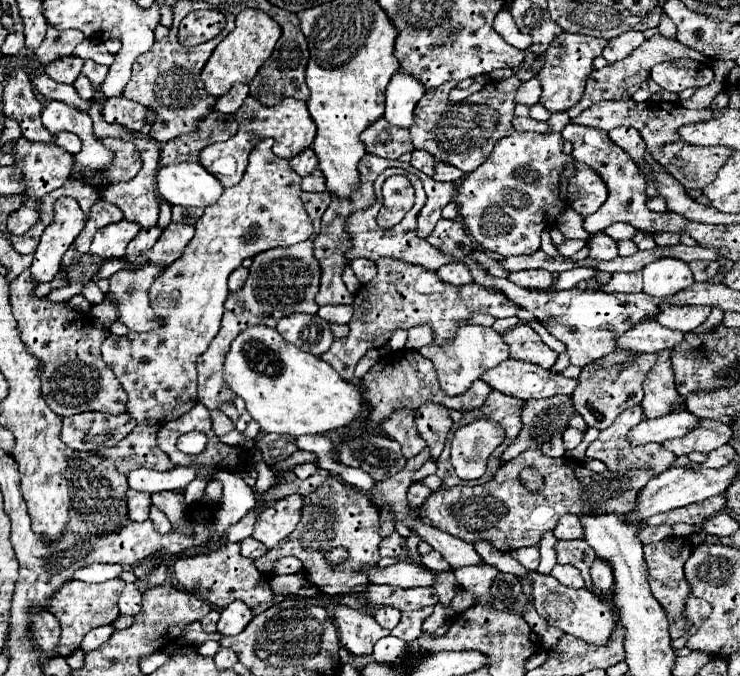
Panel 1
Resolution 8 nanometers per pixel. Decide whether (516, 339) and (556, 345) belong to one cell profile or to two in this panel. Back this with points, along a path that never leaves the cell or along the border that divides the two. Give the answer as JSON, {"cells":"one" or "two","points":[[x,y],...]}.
{"cells":"two","points":[[528,323],[539,334],[541,340],[551,350],[559,354]]}

